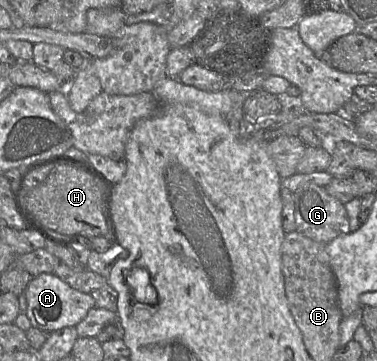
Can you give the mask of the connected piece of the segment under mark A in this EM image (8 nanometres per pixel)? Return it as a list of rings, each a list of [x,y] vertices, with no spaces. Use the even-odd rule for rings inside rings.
[[[42,273],[33,277],[27,285],[25,297],[26,315],[32,327],[46,332],[54,332],[70,326],[75,327],[86,317],[90,309],[96,307],[91,293],[83,293],[72,288],[54,273]]]

